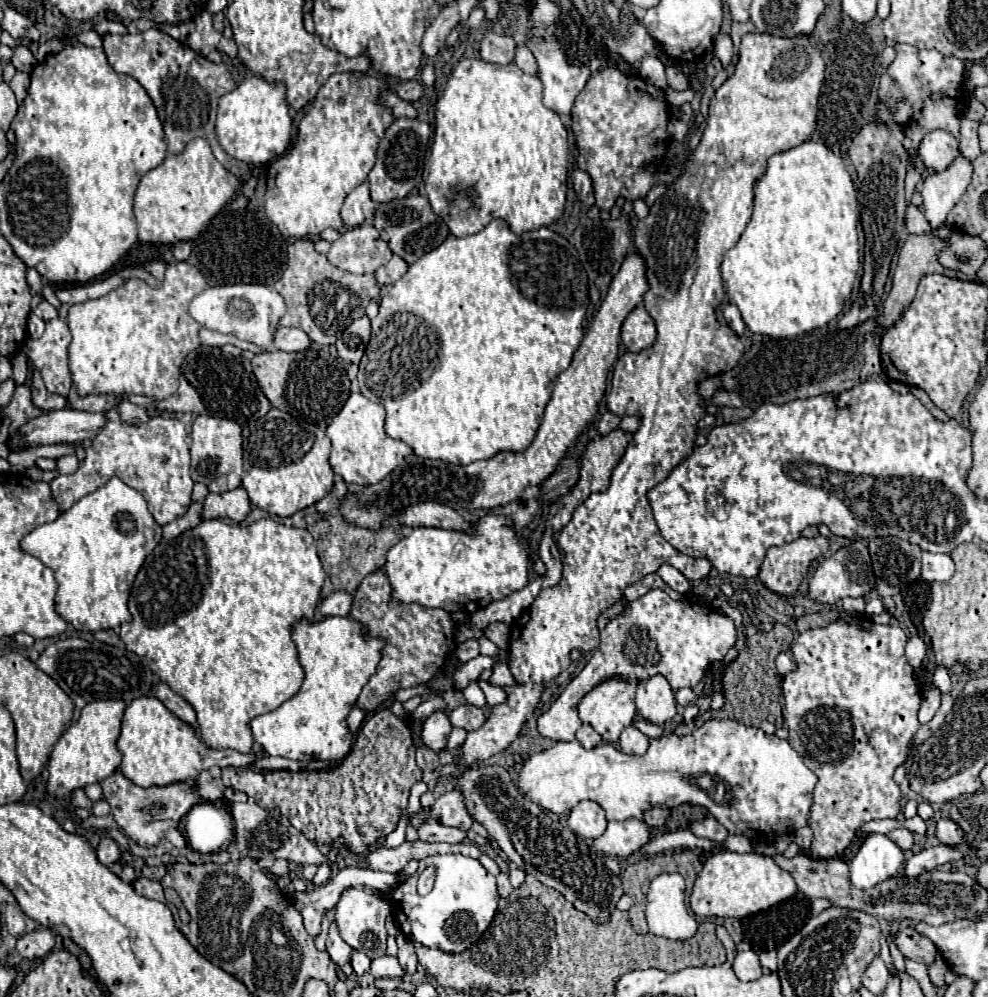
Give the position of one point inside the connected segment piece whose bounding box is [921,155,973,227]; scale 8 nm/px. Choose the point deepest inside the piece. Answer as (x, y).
(941, 191)

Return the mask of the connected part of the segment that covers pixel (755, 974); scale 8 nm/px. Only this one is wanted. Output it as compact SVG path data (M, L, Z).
M755 951L737 953L737 957L733 961L733 971L741 981L755 981L763 975L761 965L759 965L759 957L755 955Z

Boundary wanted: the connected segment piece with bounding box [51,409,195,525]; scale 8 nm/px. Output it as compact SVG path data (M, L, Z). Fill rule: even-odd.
M115 409L107 411L107 425L93 439L93 445L87 449L87 457L79 463L79 469L73 475L59 475L51 481L53 499L59 503L61 511L67 511L75 501L93 493L97 487L103 487L113 475L143 495L159 525L181 517L181 509L191 505L191 491L195 485L189 475L189 445L183 423L179 419L153 417L149 423L129 427L121 423Z

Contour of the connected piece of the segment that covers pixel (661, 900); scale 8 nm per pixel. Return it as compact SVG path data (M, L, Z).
M663 873L655 877L646 901L645 915L650 933L671 940L684 940L697 932L699 924L685 907L685 883L679 873Z

